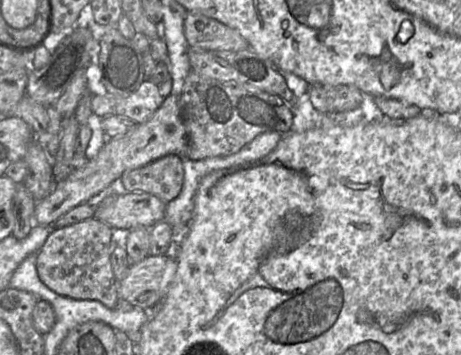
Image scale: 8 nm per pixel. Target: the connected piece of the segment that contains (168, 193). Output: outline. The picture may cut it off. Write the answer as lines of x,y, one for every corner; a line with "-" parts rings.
168,154
140,168
124,172
119,188
127,192
150,193
168,203
180,193
183,176
182,158

